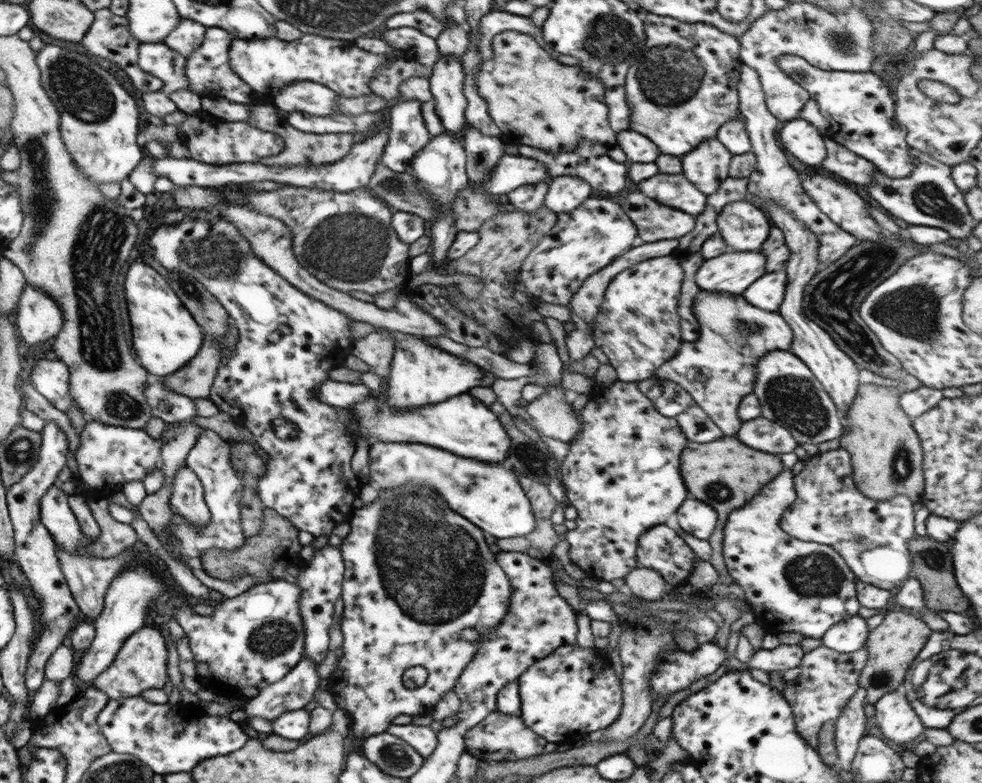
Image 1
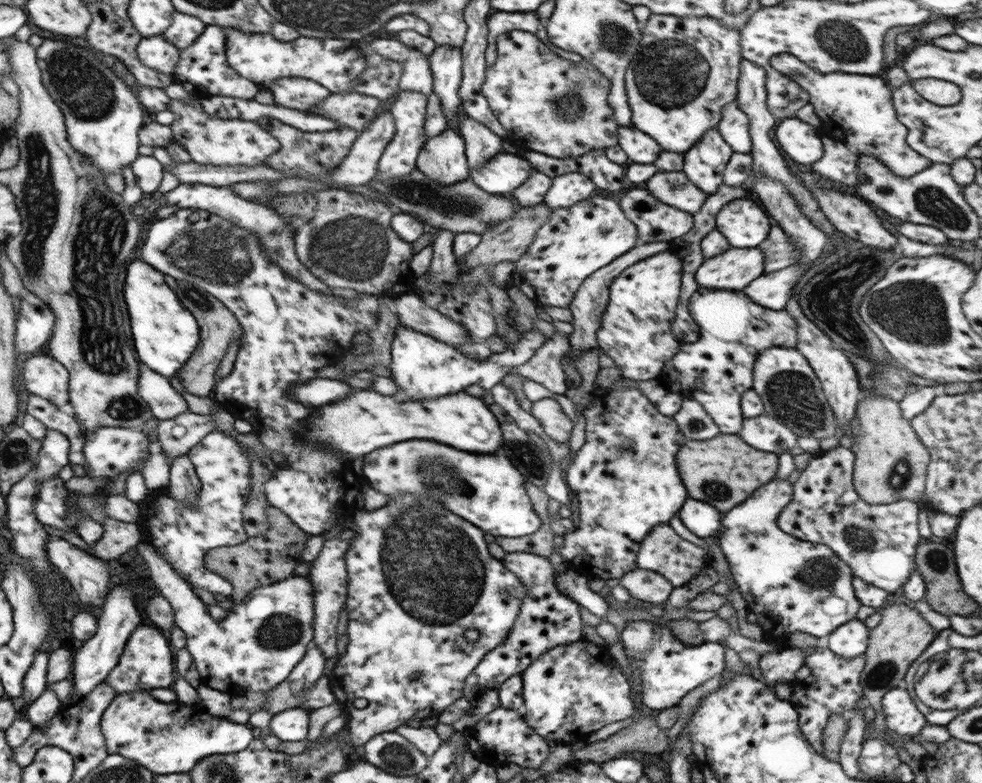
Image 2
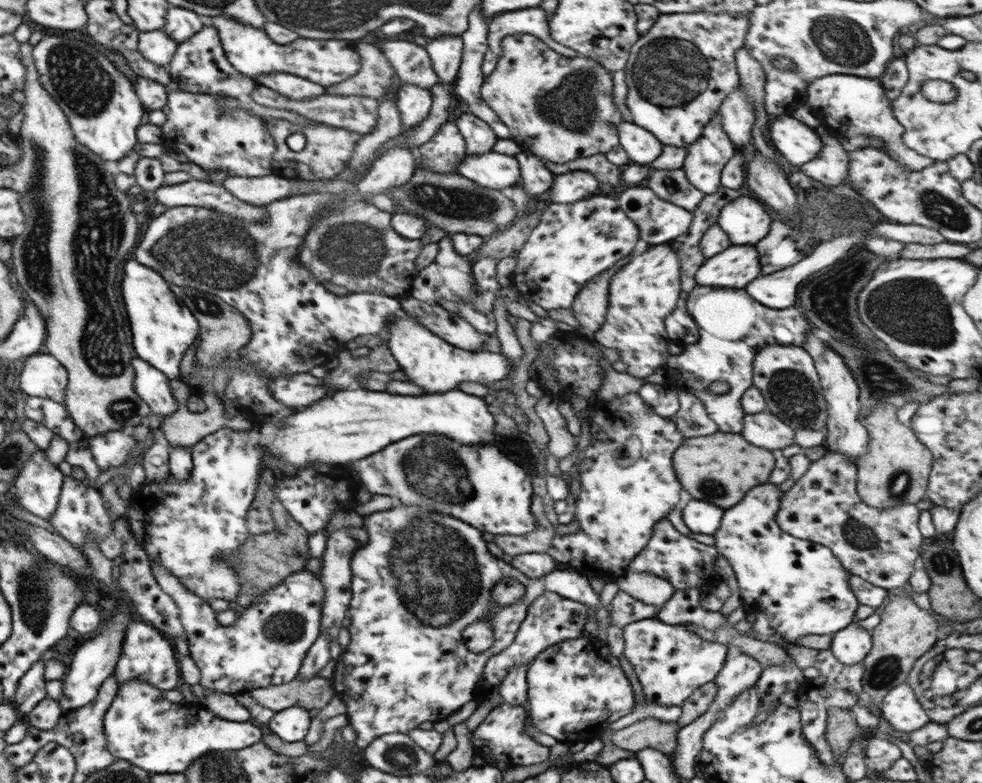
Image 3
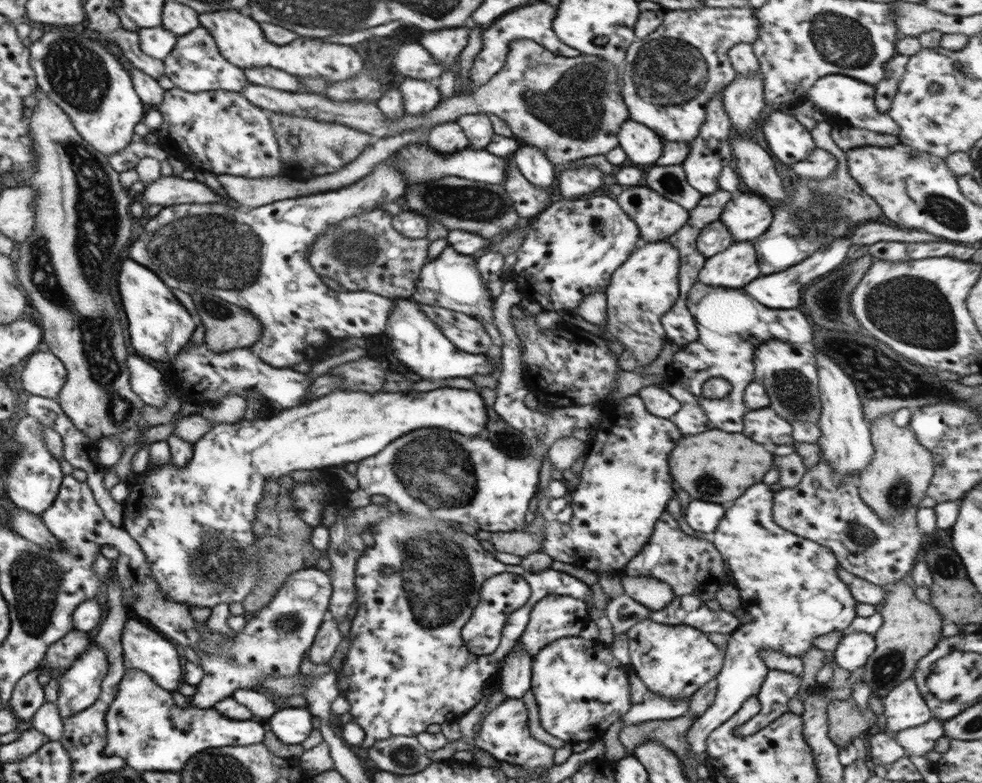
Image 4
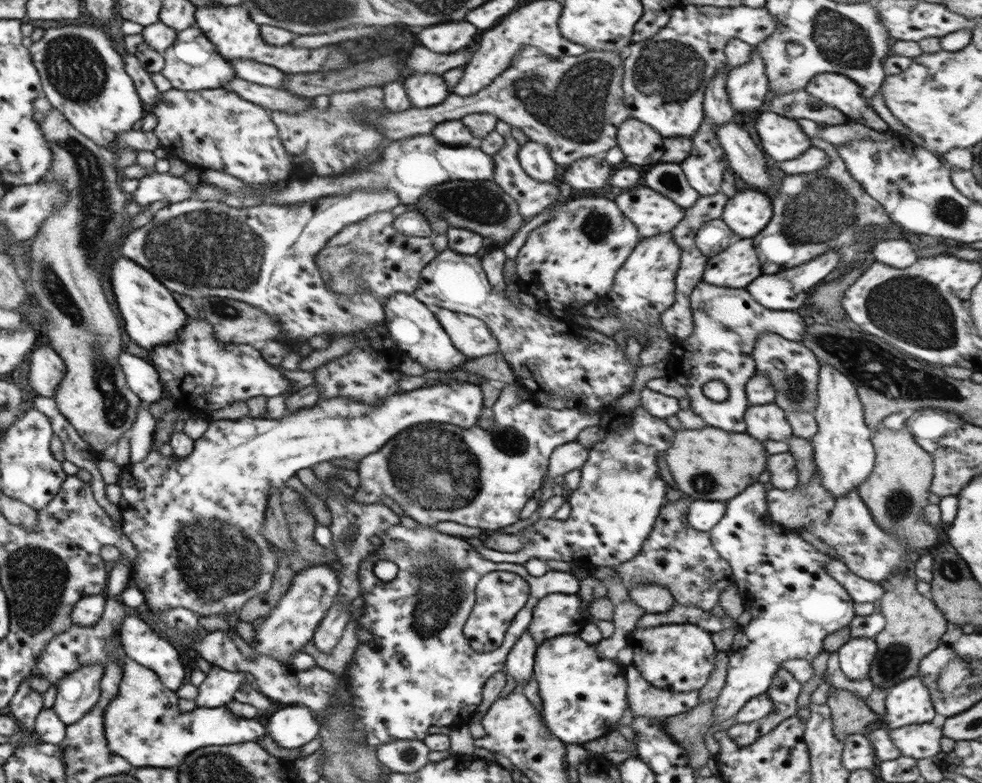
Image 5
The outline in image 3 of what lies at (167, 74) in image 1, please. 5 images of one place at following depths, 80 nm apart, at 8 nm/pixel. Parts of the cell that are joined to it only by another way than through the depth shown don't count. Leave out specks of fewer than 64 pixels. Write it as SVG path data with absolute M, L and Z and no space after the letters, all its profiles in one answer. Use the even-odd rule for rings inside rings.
M162 29L149 32L138 31L139 54L157 66L167 66L177 45Z

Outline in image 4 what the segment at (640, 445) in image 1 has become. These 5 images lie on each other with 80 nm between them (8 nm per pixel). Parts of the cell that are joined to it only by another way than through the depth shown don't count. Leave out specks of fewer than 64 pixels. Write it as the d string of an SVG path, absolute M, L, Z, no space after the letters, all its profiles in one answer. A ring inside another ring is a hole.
M631 395L616 401L597 402L600 420L591 430L591 439L585 452L586 458L575 488L570 489L572 515L567 523L549 521L544 524L544 539L540 553L565 564L583 566L593 572L619 570L633 558L649 540L654 522L666 509L665 504L673 498L673 486L667 470L667 456L673 450L681 433L667 418L649 414L638 395Z

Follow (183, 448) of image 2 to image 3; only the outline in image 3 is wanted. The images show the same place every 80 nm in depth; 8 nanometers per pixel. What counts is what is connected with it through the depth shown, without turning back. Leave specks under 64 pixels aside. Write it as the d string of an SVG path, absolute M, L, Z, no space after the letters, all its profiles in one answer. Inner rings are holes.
M178 378L168 379L167 385L171 390L171 395L173 399L177 402L177 410L170 414L169 416L164 417L158 429L161 430L163 440L171 449L171 446L193 446L196 442L203 439L206 434L211 434L215 430L221 428L229 428L233 431L247 431L253 426L249 420L247 420L243 415L237 414L231 418L224 417L222 415L222 402L219 397L215 395L213 390L207 390L201 394L203 402L205 403L206 409L203 412L189 412L186 407L187 397L191 394L189 387L186 383Z

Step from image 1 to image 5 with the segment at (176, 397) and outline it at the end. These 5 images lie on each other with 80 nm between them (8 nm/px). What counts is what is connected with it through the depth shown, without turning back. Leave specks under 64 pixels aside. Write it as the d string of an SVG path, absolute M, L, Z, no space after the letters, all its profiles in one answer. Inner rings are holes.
M126 351L117 357L117 364L124 374L129 390L142 402L157 402L162 398L162 386L157 371L141 358L131 356Z

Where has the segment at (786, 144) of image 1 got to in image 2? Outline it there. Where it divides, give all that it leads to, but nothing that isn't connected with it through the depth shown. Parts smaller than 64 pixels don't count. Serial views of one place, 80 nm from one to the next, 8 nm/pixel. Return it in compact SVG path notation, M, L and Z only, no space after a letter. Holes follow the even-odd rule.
M793 117L778 120L773 129L773 136L780 152L791 158L793 162L813 164L821 158L823 147L819 128Z

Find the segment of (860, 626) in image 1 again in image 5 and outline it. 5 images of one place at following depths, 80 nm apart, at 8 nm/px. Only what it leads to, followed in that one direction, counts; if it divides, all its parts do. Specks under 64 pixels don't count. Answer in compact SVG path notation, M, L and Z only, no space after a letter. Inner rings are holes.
M851 638L843 643L837 650L837 662L843 674L849 680L868 678L870 662L876 653L876 644L872 638Z

